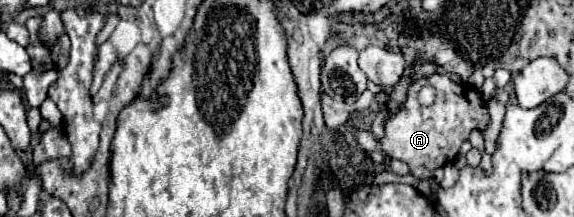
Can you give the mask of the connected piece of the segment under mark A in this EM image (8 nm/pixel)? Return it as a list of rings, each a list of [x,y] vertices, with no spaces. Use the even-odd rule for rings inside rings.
[[[433,74],[427,78],[427,84],[433,84],[433,88],[437,90],[437,100],[431,106],[421,106],[417,94],[423,84],[425,80],[413,82],[407,100],[401,104],[399,112],[385,122],[385,138],[381,140],[381,148],[391,158],[405,162],[415,178],[429,180],[435,168],[451,164],[457,158],[461,144],[469,140],[473,128],[485,132],[485,128],[491,124],[491,116],[485,106],[485,100],[477,90],[455,84],[443,74]]]

